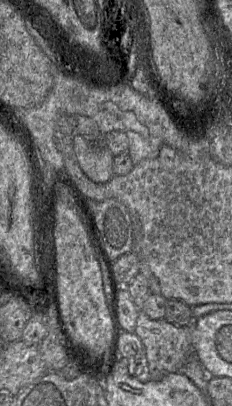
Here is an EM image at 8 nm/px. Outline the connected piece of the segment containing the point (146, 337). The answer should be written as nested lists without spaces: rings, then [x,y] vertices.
[[[140,311],[135,334],[145,348],[153,381],[180,372],[192,354],[191,326],[177,327],[165,319],[153,320]]]

